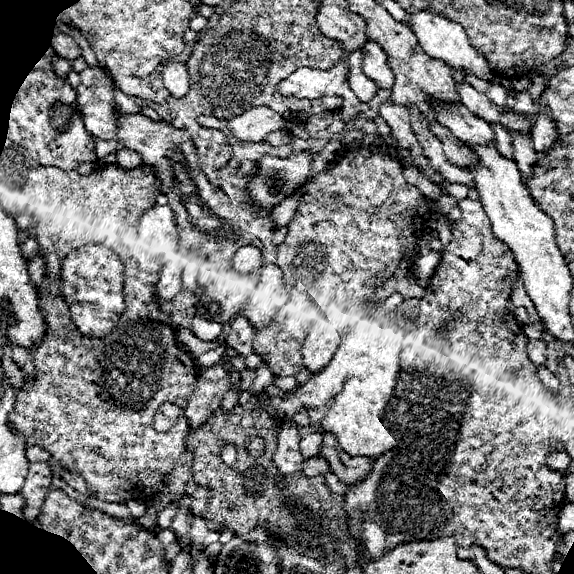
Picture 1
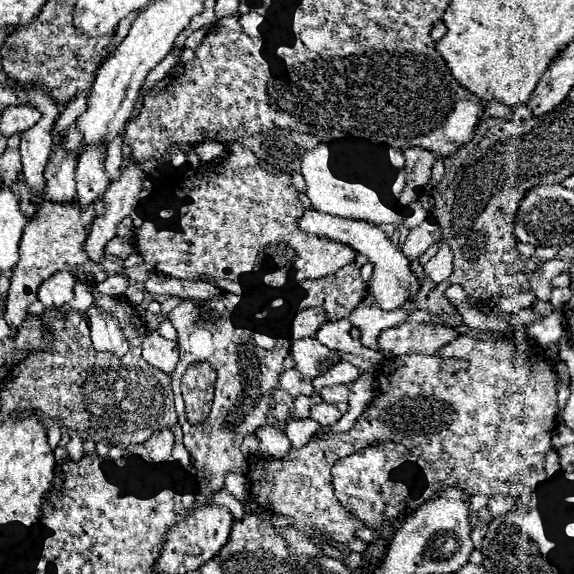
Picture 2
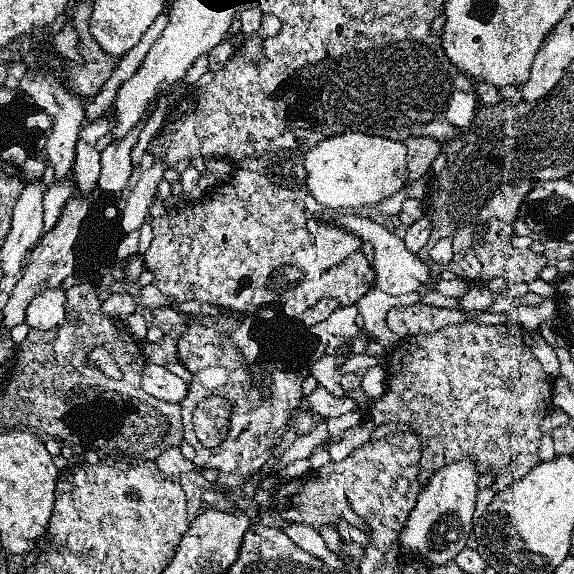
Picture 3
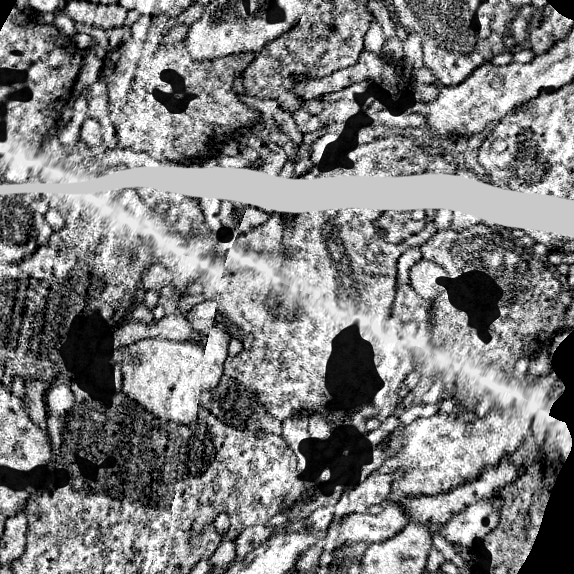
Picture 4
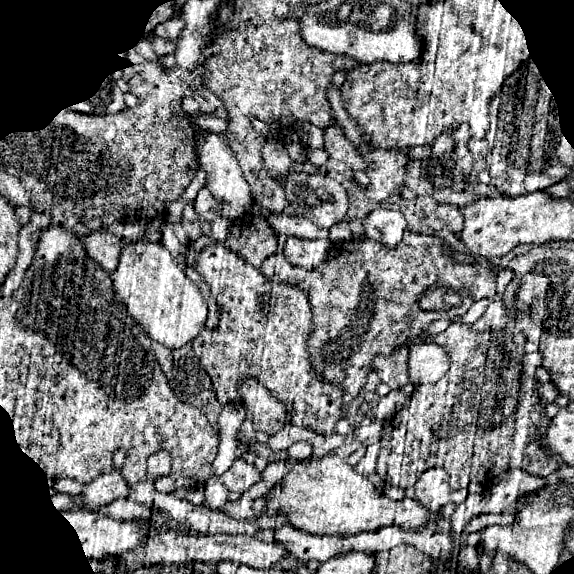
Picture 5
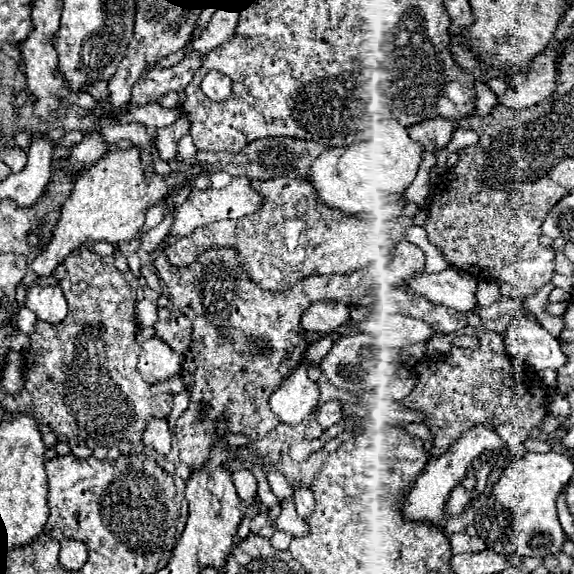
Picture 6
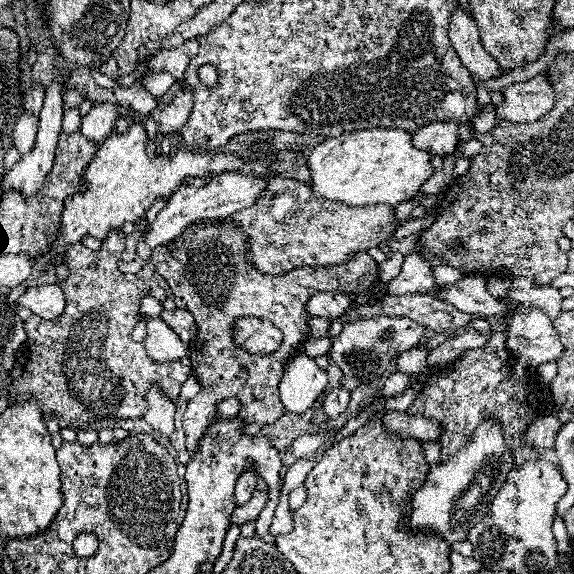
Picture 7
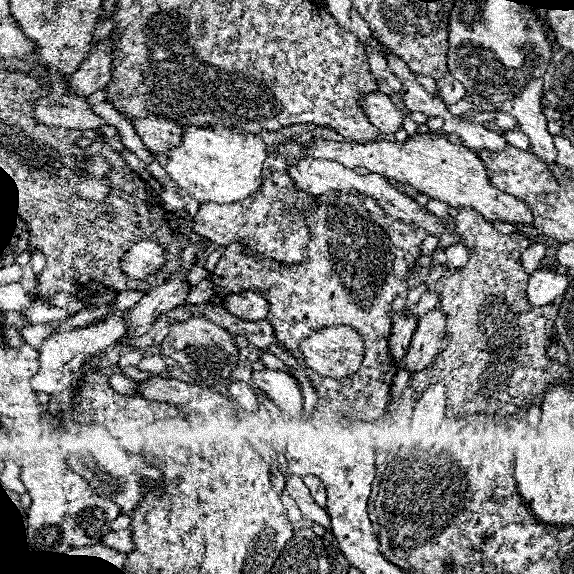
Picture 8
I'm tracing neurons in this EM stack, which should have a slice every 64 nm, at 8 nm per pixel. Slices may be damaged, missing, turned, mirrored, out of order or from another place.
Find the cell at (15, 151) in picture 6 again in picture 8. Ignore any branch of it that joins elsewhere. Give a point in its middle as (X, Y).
(565, 159)

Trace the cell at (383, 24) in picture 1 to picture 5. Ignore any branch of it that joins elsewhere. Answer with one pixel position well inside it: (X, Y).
(328, 496)

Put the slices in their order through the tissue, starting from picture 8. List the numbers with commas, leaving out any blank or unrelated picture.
8, 7, 6, 5, 4, 3, 2, 1

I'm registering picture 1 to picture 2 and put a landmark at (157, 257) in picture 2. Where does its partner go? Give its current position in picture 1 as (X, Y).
(357, 166)

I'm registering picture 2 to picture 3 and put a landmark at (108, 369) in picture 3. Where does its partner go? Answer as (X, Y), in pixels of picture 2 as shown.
(115, 340)

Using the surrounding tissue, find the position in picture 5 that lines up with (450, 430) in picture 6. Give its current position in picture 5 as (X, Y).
(314, 63)

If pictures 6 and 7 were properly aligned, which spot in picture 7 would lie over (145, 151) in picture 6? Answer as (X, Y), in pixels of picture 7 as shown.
(139, 138)

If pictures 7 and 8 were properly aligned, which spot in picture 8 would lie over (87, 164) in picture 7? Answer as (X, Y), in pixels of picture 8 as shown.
(504, 170)

